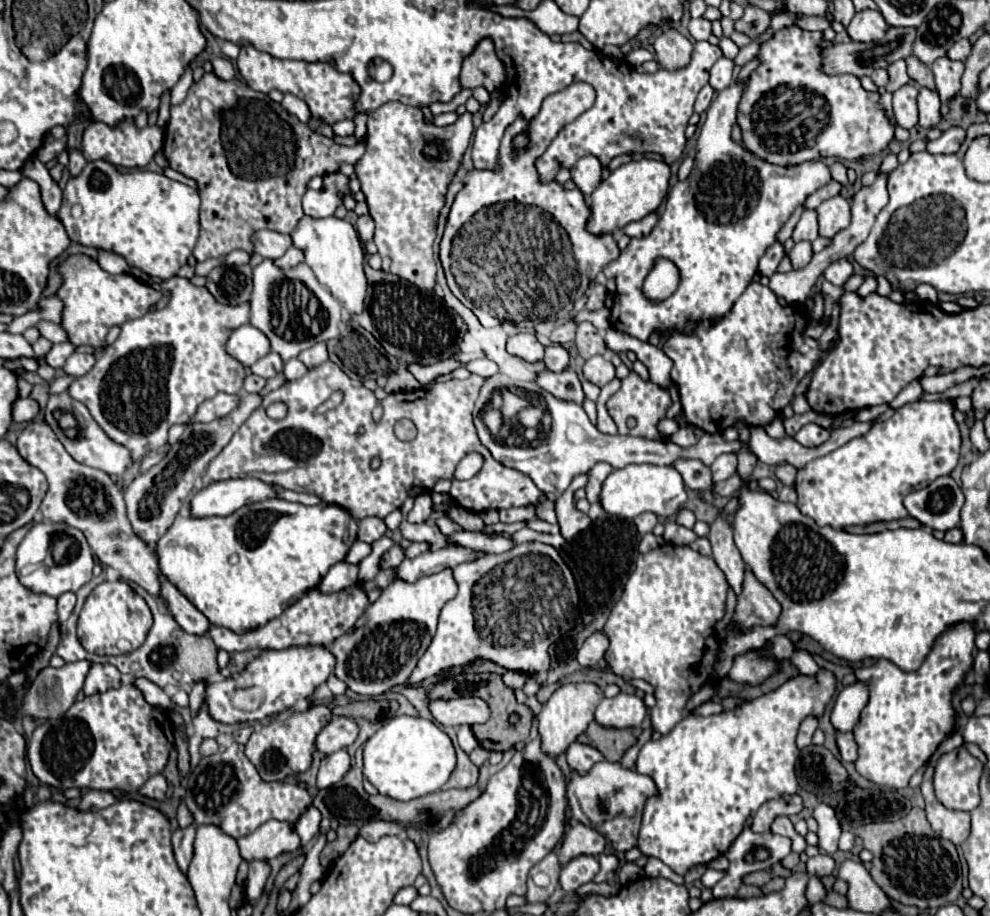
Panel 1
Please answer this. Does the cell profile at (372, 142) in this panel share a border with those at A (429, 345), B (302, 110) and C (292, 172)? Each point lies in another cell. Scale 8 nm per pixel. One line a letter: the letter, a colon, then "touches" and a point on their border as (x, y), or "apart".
A: touches (410, 281)
B: apart
C: touches (363, 154)

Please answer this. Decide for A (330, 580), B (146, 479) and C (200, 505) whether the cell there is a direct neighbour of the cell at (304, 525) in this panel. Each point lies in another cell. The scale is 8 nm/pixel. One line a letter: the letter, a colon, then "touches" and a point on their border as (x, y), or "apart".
A: touches (328, 571)
B: touches (167, 528)
C: touches (231, 512)

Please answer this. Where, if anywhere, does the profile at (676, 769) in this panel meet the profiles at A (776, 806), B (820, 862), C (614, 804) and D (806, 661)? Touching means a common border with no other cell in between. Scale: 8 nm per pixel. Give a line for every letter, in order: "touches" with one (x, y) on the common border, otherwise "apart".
A: touches (762, 804)
B: apart
C: touches (646, 799)
D: touches (810, 676)

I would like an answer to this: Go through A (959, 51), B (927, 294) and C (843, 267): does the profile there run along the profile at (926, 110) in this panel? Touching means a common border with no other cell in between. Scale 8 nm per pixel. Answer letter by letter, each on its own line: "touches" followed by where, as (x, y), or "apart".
A: apart
B: apart
C: apart

